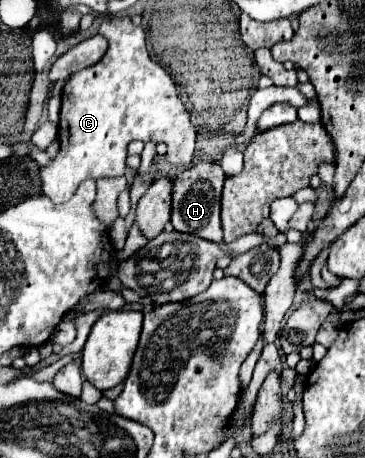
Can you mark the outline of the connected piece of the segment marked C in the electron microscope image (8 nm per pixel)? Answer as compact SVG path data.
M114 16L108 18L100 24L98 34L102 34L108 40L108 52L104 58L76 74L70 76L62 90L62 110L60 110L60 152L50 164L50 168L40 170L40 182L42 182L42 192L50 200L62 204L74 196L78 190L78 184L82 180L98 180L106 176L122 176L124 174L124 162L126 162L126 146L132 140L142 140L142 142L164 142L168 146L166 160L172 166L188 168L194 156L194 144L196 144L196 130L190 124L190 112L178 98L174 80L170 74L152 58L148 56L146 50L146 36L140 26L134 26L128 16Z

